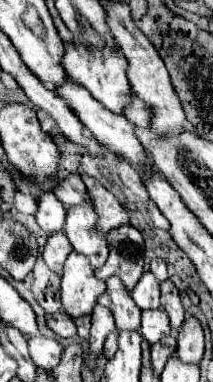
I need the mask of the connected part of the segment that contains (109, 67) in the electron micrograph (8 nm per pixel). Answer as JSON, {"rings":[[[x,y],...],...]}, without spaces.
{"rings":[[[78,41],[66,45],[66,73],[70,79],[90,91],[90,95],[100,101],[108,111],[124,115],[130,103],[130,85],[126,81],[128,61],[124,57],[114,57],[114,53],[98,53],[98,57],[90,57],[86,49],[78,49]]]}

